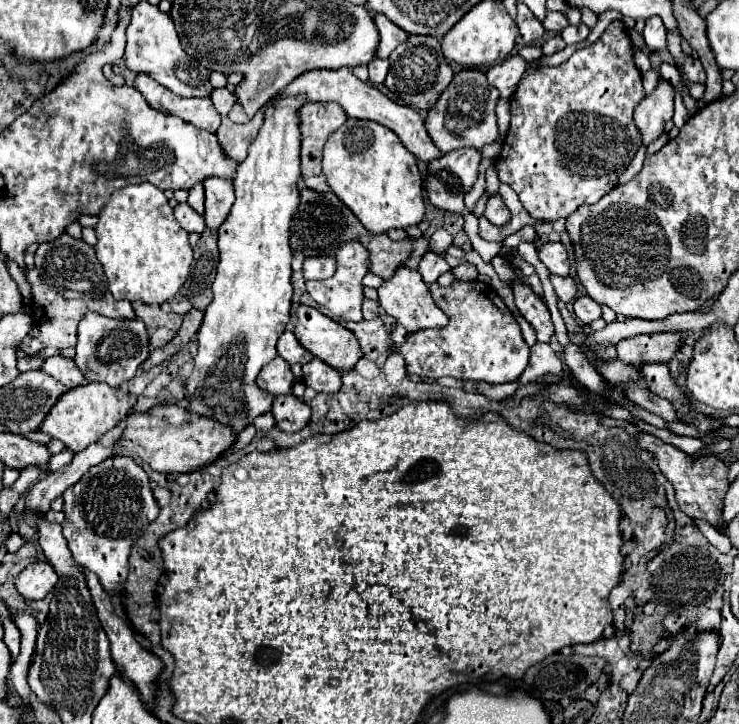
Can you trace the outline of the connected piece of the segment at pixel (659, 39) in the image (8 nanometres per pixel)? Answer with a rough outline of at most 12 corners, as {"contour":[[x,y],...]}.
{"contour":[[659,17],[645,21],[643,37],[649,49],[667,47],[667,29]]}

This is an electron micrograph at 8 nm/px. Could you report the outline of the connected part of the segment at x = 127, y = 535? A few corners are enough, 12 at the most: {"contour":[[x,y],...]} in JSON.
{"contour":[[109,457],[65,489],[75,563],[123,597],[159,515],[147,473]]}

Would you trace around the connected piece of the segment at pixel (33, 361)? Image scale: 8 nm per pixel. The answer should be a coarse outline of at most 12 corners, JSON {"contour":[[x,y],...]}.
{"contour":[[37,357],[19,359],[17,369],[21,373],[41,369],[43,359]]}

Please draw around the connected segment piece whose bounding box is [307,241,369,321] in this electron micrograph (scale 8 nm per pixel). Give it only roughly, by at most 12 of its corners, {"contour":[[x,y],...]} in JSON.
{"contour":[[359,241],[335,251],[337,271],[307,281],[311,299],[361,321],[369,251]]}

